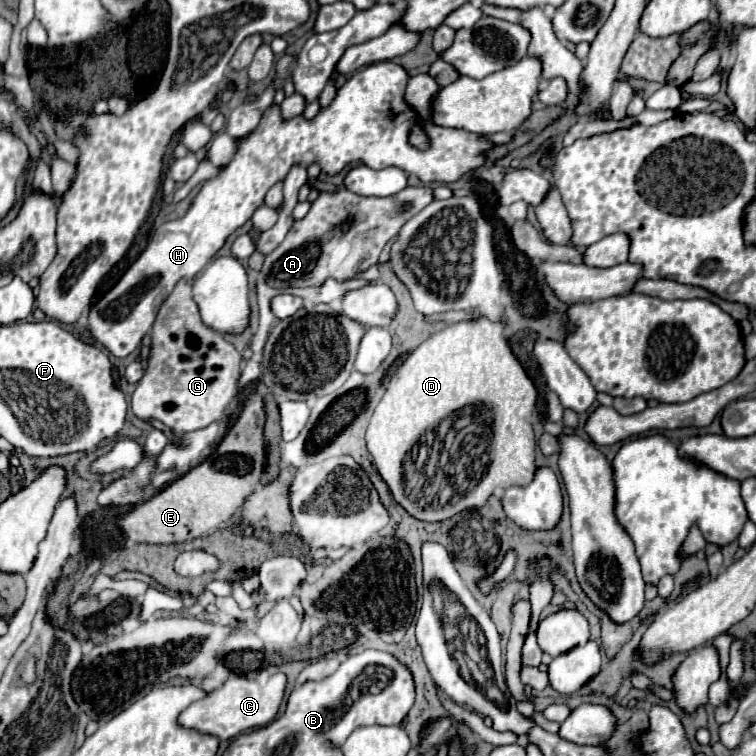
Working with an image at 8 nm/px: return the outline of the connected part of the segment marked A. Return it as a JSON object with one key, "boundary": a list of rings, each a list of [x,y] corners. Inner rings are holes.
{"boundary":[[[407,186],[405,190],[387,198],[365,198],[345,188],[339,188],[335,194],[321,192],[321,196],[311,204],[307,216],[303,220],[295,220],[283,244],[265,258],[261,268],[265,282],[277,290],[285,290],[321,286],[327,278],[339,282],[355,278],[359,272],[375,266],[385,244],[409,218],[431,202],[433,188],[429,186]]]}

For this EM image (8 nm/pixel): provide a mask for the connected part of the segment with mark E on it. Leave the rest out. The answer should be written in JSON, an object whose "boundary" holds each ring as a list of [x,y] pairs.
{"boundary":[[[247,400],[237,422],[205,462],[167,484],[153,498],[137,504],[119,522],[125,538],[149,544],[187,544],[193,538],[225,528],[229,518],[243,506],[245,498],[255,492],[265,470],[263,424],[263,400]]]}

